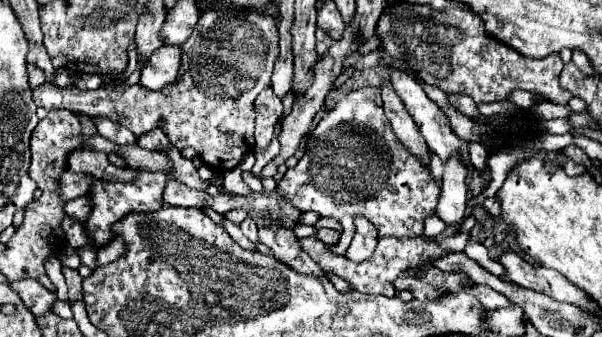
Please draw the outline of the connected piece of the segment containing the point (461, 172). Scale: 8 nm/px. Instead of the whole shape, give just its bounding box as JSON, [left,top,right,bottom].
[437,156,467,224]

